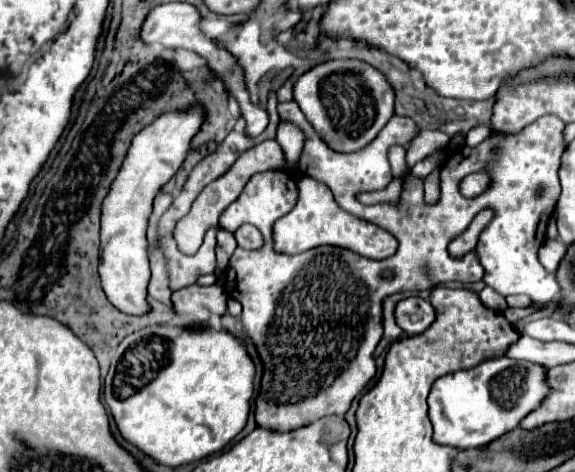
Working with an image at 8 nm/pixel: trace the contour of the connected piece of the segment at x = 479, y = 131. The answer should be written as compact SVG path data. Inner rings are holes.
M477 126L477 128L473 128L469 134L467 134L467 138L465 138L465 144L469 146L469 148L475 148L477 144L481 144L487 136L489 136L489 128L487 126Z

